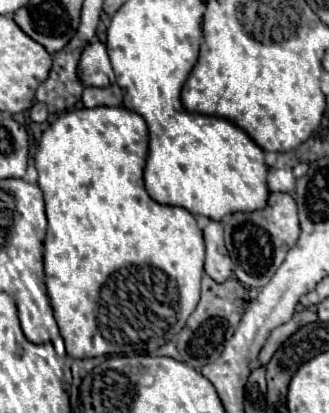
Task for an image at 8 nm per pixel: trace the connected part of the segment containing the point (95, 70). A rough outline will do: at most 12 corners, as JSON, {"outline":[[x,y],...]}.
{"outline":[[104,42],[88,44],[78,62],[82,86],[108,88],[114,70]]}

